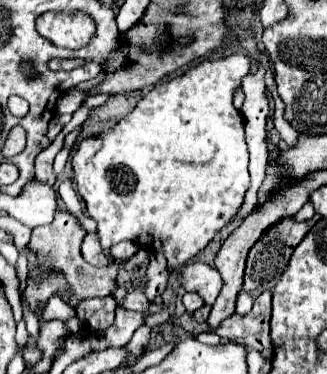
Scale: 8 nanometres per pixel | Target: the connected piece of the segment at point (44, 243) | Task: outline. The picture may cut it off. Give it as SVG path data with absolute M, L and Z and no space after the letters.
M56 211L56 217L50 225L44 227L36 227L32 231L32 239L30 239L30 247L34 251L38 251L40 263L44 269L58 269L66 275L70 287L72 287L72 297L64 301L68 301L70 305L78 305L82 299L86 297L106 297L112 293L114 287L114 271L110 267L92 267L90 263L84 261L84 257L80 255L80 243L84 239L86 231L80 227L80 223L76 221L74 215L64 213L64 211Z

